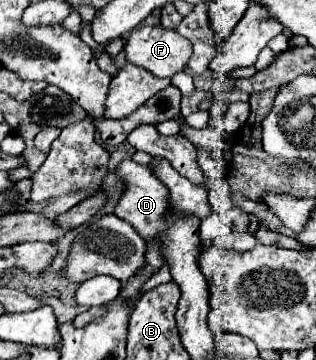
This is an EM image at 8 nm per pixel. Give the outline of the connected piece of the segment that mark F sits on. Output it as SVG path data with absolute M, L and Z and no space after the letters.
M143 26L129 34L123 46L127 62L149 70L157 78L171 78L191 58L191 42L163 26Z

